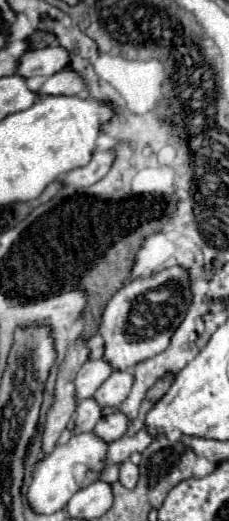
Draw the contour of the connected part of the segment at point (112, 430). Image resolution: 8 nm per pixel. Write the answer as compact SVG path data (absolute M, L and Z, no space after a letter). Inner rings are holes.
M117 410L109 416L103 416L93 428L93 432L101 436L105 442L113 442L113 440L119 440L127 432L127 426L129 426L129 418Z

